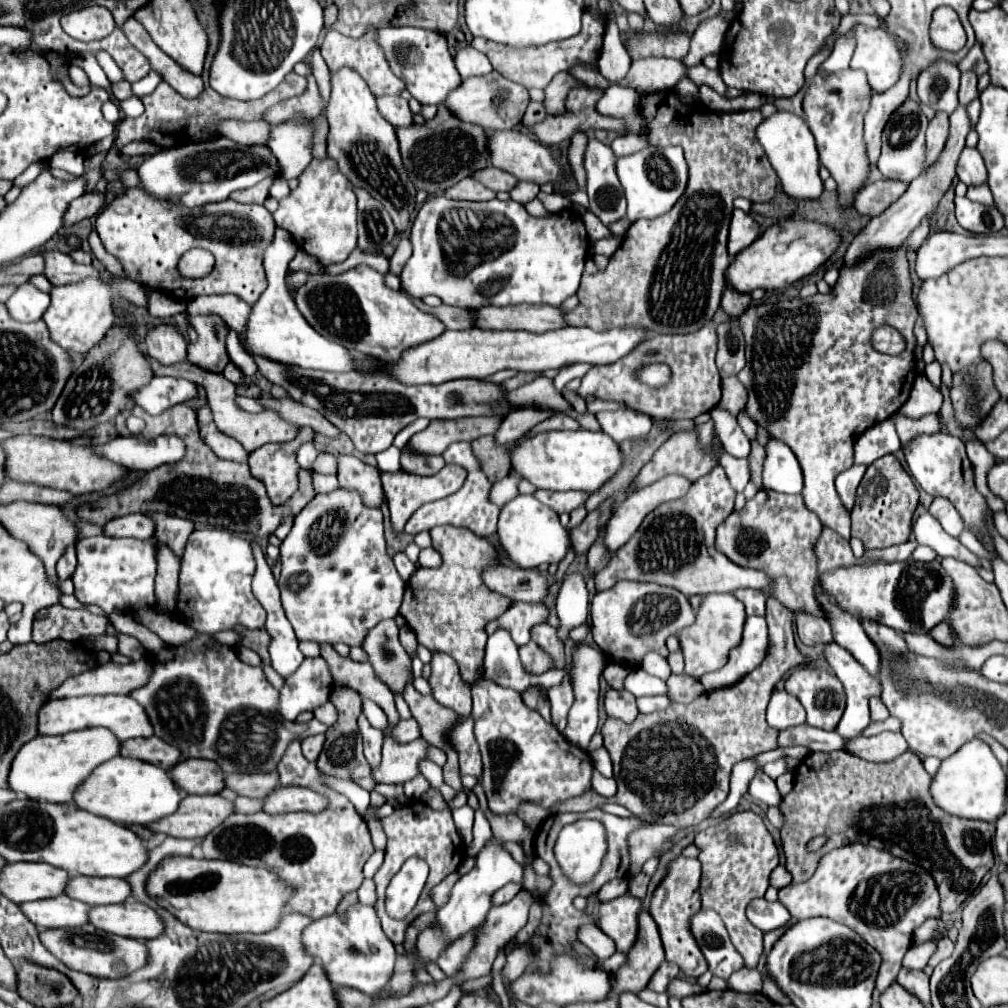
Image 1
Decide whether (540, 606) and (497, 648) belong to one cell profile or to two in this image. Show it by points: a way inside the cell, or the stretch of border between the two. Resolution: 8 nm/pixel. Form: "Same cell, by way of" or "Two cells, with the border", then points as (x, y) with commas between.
Two cells, with the border (489, 636), (500, 627), (507, 629), (511, 633), (514, 643), (516, 643), (516, 645), (518, 645), (519, 648)

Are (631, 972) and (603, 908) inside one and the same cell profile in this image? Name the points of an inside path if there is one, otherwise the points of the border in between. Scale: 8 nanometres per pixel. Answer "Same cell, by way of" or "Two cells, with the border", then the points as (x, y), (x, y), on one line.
Two cells, with the border (627, 954), (628, 951), (630, 951), (630, 949), (634, 946), (634, 943), (637, 939), (638, 915), (640, 914), (641, 909)

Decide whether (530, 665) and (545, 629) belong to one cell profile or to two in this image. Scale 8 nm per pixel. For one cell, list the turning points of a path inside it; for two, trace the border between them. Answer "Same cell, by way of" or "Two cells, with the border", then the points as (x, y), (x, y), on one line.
Two cells, with the border (531, 640), (542, 651), (550, 655), (551, 660), (554, 660), (555, 663), (554, 668)

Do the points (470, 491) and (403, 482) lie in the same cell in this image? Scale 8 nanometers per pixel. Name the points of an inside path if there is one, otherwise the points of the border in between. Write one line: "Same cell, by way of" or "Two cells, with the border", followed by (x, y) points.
Two cells, with the border (414, 512), (423, 504), (454, 494), (464, 484), (467, 477), (466, 470), (455, 463), (445, 463)

